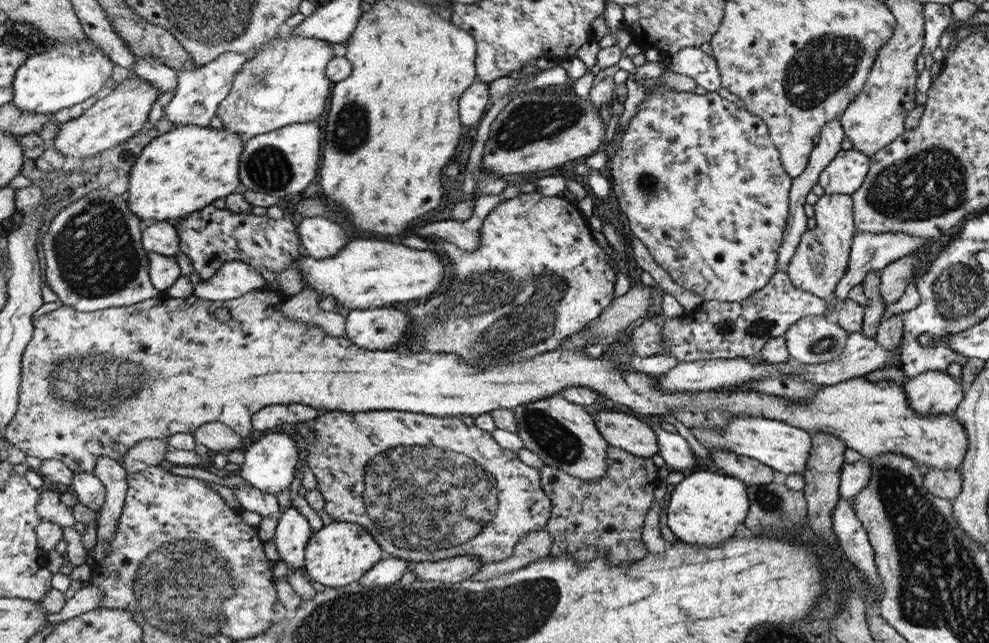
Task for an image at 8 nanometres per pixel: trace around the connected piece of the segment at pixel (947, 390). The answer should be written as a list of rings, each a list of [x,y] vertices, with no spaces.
[[[926,371],[904,383],[908,404],[924,415],[954,412],[966,392],[963,384],[947,371]]]

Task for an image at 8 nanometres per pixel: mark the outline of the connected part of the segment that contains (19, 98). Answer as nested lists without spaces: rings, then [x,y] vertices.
[[[87,38],[82,42],[56,42],[50,51],[30,55],[18,67],[15,99],[18,110],[54,114],[64,108],[105,92],[105,82],[113,74],[113,63],[106,53]]]

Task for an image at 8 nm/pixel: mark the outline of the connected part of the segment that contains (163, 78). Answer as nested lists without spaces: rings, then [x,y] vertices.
[[[153,56],[136,58],[133,70],[138,77],[149,80],[149,83],[153,84],[153,87],[157,88],[159,92],[177,90],[179,82],[175,70],[158,62]]]

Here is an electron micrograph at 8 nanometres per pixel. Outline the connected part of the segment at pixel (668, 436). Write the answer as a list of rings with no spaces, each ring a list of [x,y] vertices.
[[[652,422],[650,426],[657,433],[658,444],[660,445],[660,452],[658,453],[662,456],[666,466],[670,466],[676,471],[694,469],[696,455],[680,433],[663,430],[660,423],[656,424],[656,422]]]

